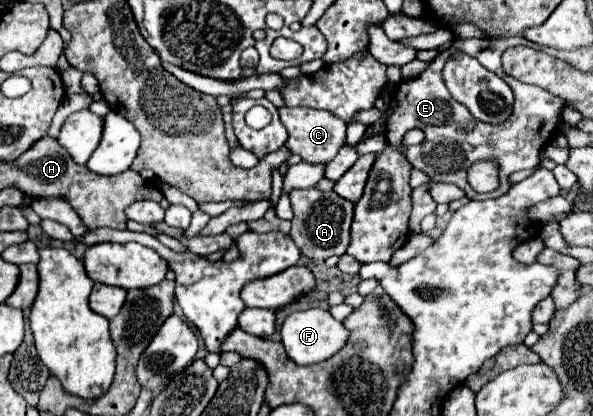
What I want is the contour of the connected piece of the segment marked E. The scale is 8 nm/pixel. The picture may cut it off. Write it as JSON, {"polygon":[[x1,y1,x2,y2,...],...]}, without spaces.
{"polygon":[[521,35,515,37,507,37,507,39,455,39,453,47,459,47,459,53,467,53,475,59,479,59,489,71,497,73,503,81,509,83,509,87,515,93,515,105,513,105,513,113,511,119,507,119,501,125,487,125,481,123,479,119,471,117,469,109,465,105,459,105,449,89,445,87,445,81,441,77,443,71,443,61,447,61,447,57,443,55,443,51,439,53,439,57,435,57,431,61,431,65,417,77,417,79,409,79,403,81,397,89,397,109,395,113,387,119,387,141,391,145,401,145,403,135,409,129,421,129,425,133,425,141,417,147,409,147,407,155,409,155,409,163,427,173,431,181,445,181,445,183,455,183,457,187,461,187,469,199,479,199,479,197,489,197,489,193,481,195,475,193,465,175,467,169,471,167,471,163,475,163,477,159,497,159,499,163,499,177,501,177,501,185,497,191,493,191,493,197,501,197,503,193,507,193,513,183,509,181,509,175,515,171,523,171,523,169,533,169,539,165,539,149,551,141,551,137,557,135,557,127,561,121,561,111,565,107,565,101,547,93,541,87,535,85,523,85,519,81,515,81,511,75,503,73,501,67,501,55,515,45,529,45,529,47,537,47,531,41,527,41]]}

